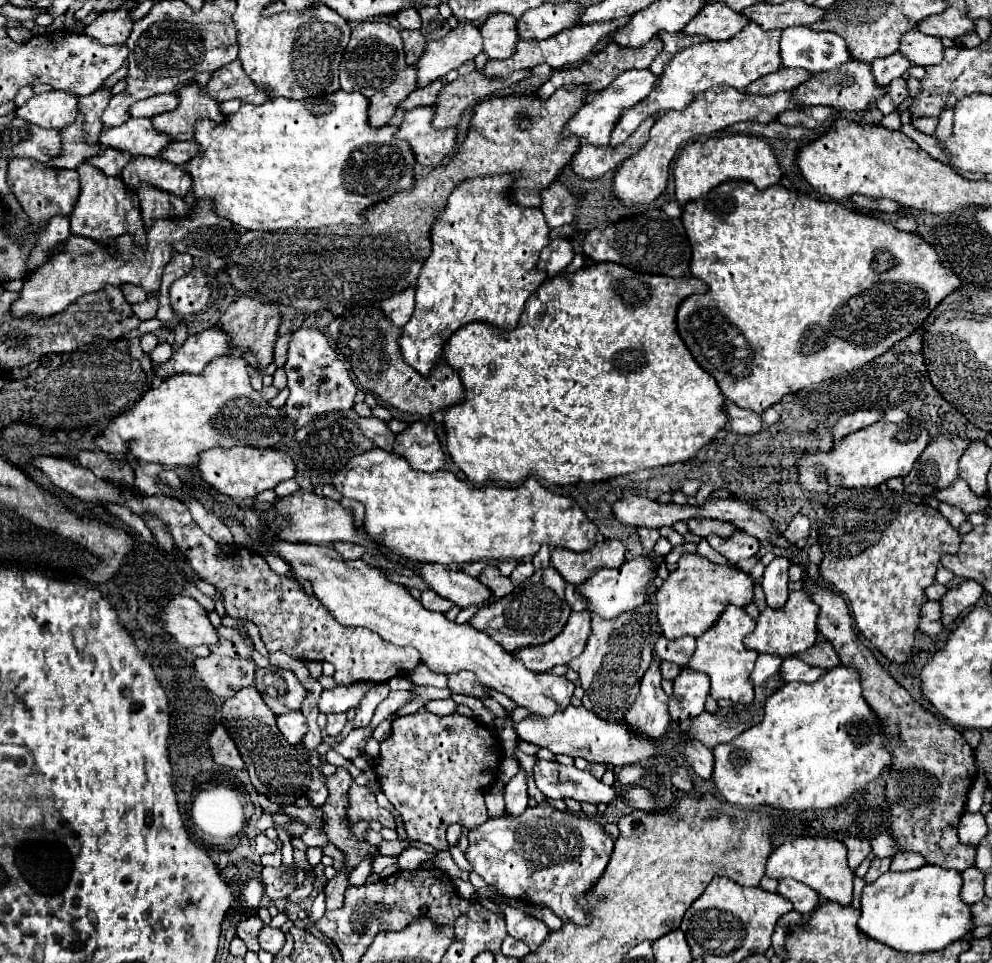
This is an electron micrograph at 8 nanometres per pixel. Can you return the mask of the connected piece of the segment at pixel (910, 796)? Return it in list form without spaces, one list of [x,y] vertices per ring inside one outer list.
[[[808,574],[802,578],[806,594],[818,604],[818,630],[834,644],[844,666],[854,666],[862,676],[862,694],[870,708],[882,718],[886,734],[892,736],[890,748],[894,764],[890,766],[890,778],[886,782],[886,798],[892,812],[892,836],[900,850],[918,852],[928,864],[942,868],[954,868],[964,872],[974,864],[976,850],[960,844],[956,836],[958,820],[964,812],[968,788],[976,778],[974,750],[962,738],[958,730],[948,726],[942,718],[920,706],[906,688],[902,688],[874,658],[872,650],[858,638],[850,610],[844,598],[832,588],[820,586]]]

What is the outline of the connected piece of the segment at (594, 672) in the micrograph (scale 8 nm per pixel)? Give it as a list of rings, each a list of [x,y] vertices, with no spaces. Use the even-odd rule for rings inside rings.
[[[644,602],[634,612],[622,612],[614,620],[602,620],[592,616],[592,636],[588,638],[586,650],[576,660],[568,662],[572,670],[580,674],[584,688],[582,704],[604,718],[624,718],[630,704],[634,702],[640,686],[640,678],[652,660],[652,626],[656,622],[654,606]]]

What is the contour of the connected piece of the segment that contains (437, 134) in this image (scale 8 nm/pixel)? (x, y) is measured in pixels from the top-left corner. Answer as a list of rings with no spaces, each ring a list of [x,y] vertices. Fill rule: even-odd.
[[[418,106],[406,112],[402,126],[398,128],[398,138],[410,142],[418,164],[440,166],[442,160],[458,146],[458,128],[434,128],[434,106]]]

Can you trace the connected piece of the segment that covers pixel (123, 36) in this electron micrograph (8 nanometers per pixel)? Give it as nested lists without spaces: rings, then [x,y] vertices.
[[[118,8],[102,12],[90,26],[86,26],[86,34],[94,36],[100,44],[124,44],[130,36],[132,24],[130,12]]]

